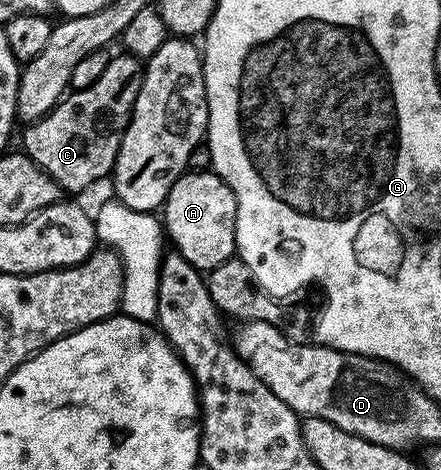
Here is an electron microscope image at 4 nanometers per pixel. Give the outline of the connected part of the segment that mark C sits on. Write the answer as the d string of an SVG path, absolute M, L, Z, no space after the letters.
M127 53L119 54L113 54L109 58L102 77L98 77L94 85L65 94L64 98L56 104L55 109L23 128L25 130L23 154L31 157L52 178L60 186L61 192L84 191L87 187L94 186L99 179L107 180L114 169L120 142L125 129L128 128L128 119L132 116L134 101L142 89L144 80L144 67L141 60Z

